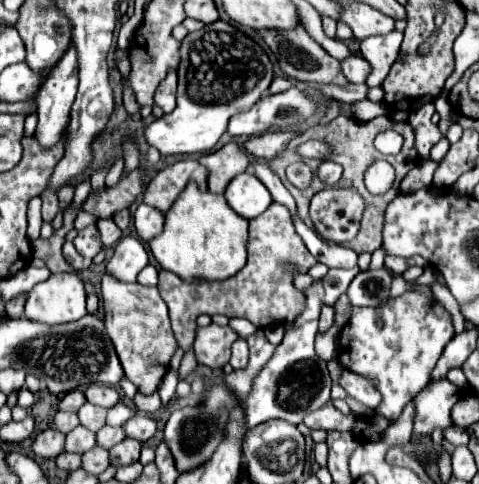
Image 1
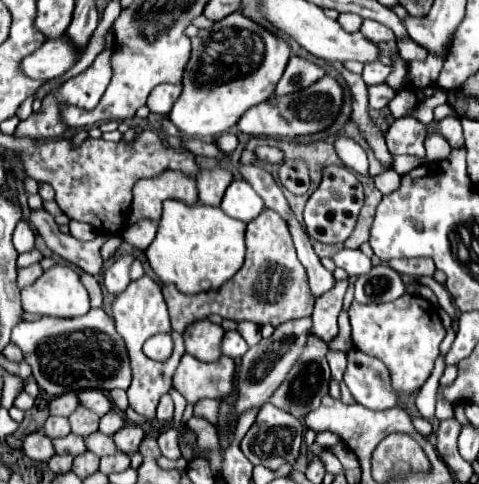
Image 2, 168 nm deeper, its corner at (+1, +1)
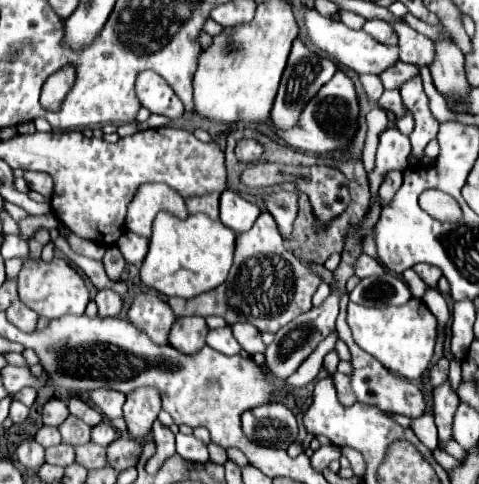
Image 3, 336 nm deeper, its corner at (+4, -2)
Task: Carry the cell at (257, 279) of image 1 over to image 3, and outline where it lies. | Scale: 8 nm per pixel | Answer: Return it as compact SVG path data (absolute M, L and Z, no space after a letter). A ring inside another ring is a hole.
M262 211L252 229L236 237L234 267L226 283L192 299L170 297L168 305L172 307L176 317L220 315L226 319L228 325L246 321L252 323L258 331L276 333L280 327L296 319L300 313L312 309L312 295L316 293L320 283L322 279L310 273L294 257L294 253L290 253L290 249L284 247L276 221L268 211Z

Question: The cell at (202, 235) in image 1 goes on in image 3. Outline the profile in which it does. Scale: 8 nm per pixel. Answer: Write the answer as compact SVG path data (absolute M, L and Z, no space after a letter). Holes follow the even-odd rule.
M160 211L154 219L150 251L140 267L140 279L166 297L192 299L204 291L212 291L228 277L234 257L234 239L236 233L232 233L232 229L220 221L212 221L204 213L178 219L172 213Z

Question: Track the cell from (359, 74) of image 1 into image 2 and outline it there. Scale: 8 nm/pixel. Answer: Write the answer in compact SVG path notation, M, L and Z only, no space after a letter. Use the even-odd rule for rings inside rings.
M373 62L373 64L367 64L365 70L363 70L363 80L365 84L383 84L387 80L387 76L391 74L391 66L387 64L381 64L381 62Z

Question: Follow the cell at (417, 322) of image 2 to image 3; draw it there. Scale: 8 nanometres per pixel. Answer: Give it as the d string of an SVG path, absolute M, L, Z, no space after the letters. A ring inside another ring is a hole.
M412 297L406 305L392 309L376 309L348 303L348 325L358 347L376 357L388 371L398 377L404 377L408 381L420 379L432 359L436 341L436 317L430 313L422 299Z

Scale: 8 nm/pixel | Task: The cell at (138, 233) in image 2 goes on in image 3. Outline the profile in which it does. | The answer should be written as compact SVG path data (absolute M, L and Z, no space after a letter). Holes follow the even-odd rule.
M122 233L122 237L116 241L118 249L122 251L124 259L132 265L140 265L148 253L148 239L140 237L136 233Z

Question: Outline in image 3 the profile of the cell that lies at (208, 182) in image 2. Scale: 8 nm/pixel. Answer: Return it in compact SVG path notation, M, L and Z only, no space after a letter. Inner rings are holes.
M206 193L206 195L200 195L200 197L188 197L186 199L188 213L190 215L206 213L208 217L218 219L218 199L220 199L220 193Z

